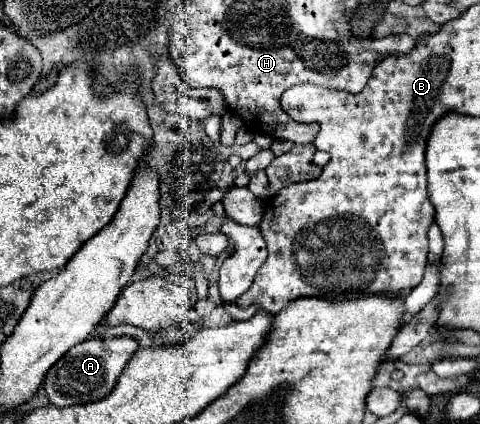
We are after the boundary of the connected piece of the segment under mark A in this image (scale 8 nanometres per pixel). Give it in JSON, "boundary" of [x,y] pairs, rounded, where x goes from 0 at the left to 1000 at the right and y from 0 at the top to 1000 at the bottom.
{"boundary":[[[263,790],[225,795],[225,800],[179,800],[163,814],[154,814],[96,880],[92,917],[100,927],[100,941],[117,960],[146,960],[146,955],[192,950],[192,946],[217,941],[221,932],[229,932],[229,922],[246,903],[254,870],[263,870],[271,842],[279,842],[288,818],[292,818],[288,804],[279,804],[279,795],[263,795]]]}

